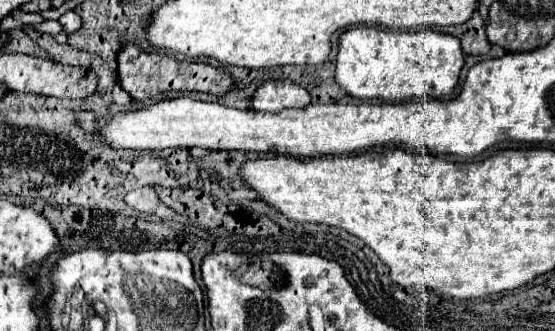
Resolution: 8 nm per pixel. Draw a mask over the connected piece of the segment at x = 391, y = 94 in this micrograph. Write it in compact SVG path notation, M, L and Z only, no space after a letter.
M355 26L339 40L335 80L353 98L381 98L387 102L407 102L423 98L445 98L453 94L461 68L463 52L459 38L439 30L393 32L373 26Z

